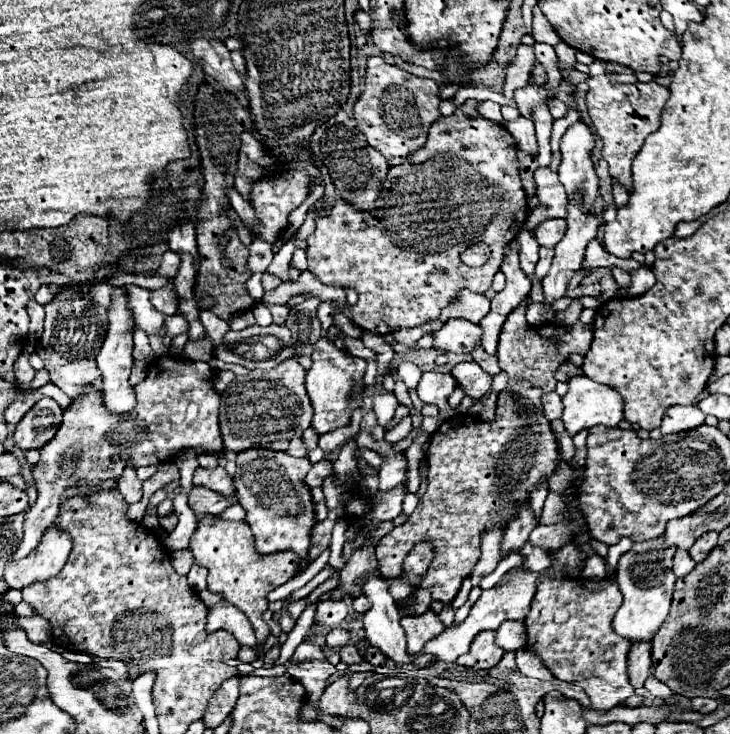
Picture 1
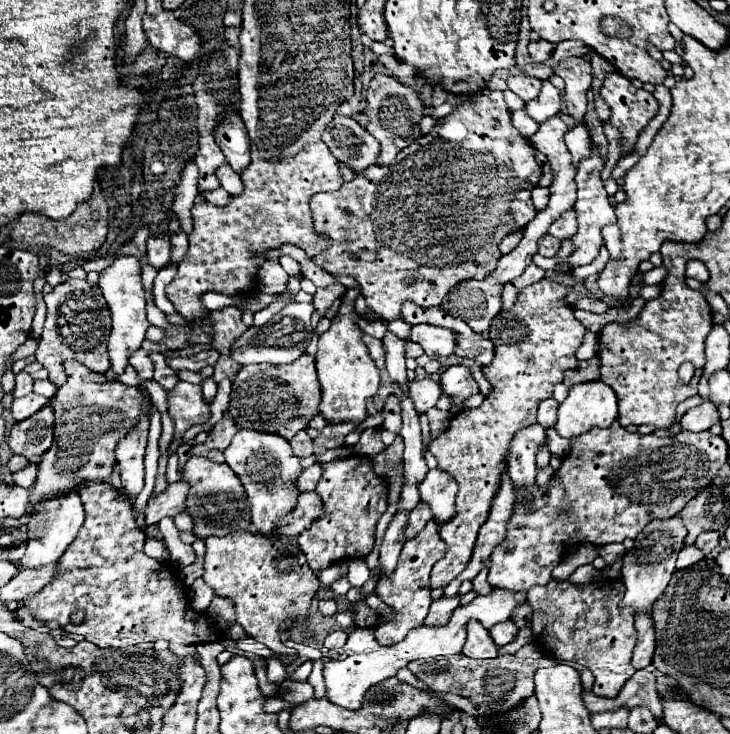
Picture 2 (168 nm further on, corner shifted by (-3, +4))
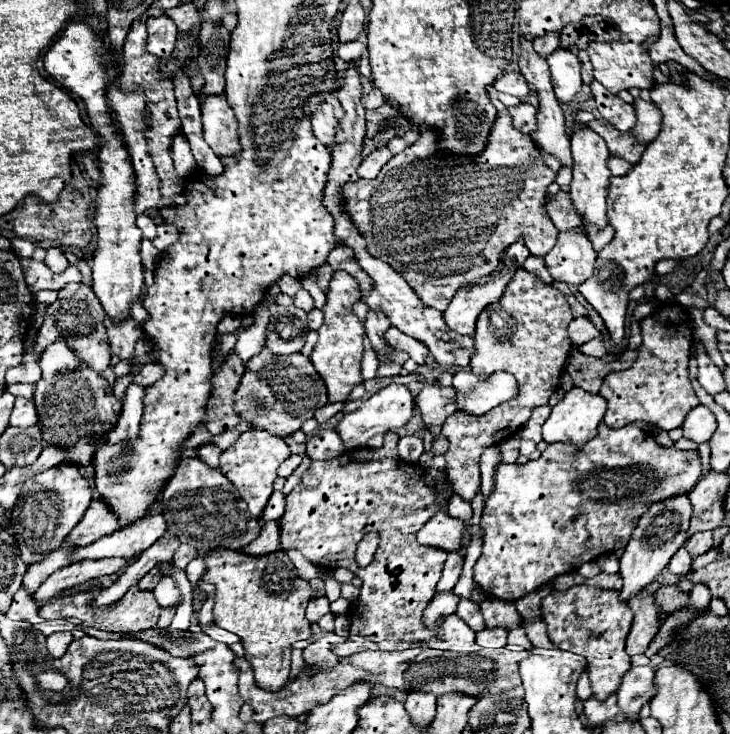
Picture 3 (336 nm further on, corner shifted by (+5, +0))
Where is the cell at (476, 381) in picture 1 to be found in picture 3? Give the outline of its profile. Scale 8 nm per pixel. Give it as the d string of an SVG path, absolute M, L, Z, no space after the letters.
M440 383L426 385L420 395L416 395L418 411L422 413L424 425L436 435L440 435L440 427L448 415L458 411L458 393L454 387L442 387Z

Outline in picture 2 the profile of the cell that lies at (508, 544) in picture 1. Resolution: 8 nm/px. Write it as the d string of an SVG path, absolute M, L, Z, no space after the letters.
M534 423L516 431L508 453L508 475L514 487L528 487L536 483L534 457L540 445L546 445L546 427Z

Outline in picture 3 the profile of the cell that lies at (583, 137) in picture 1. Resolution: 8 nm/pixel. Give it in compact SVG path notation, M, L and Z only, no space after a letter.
M558 47L546 61L550 65L556 99L560 103L570 103L574 95L582 89L582 75L580 75L582 67L580 67L578 57Z

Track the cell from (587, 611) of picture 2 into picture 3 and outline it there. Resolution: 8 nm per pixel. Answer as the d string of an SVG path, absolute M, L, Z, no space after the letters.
M576 585L568 591L554 591L544 597L540 611L548 625L550 641L562 651L586 657L592 697L604 701L616 693L622 677L630 669L630 657L624 651L624 643L632 625L632 611L628 609L628 603L620 601L619 592Z

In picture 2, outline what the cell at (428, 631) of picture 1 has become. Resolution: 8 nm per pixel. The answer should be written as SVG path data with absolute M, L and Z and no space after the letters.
M454 595L454 597L440 597L440 599L432 601L424 625L446 625L450 621L452 611L458 607L458 603L460 603L458 595Z

